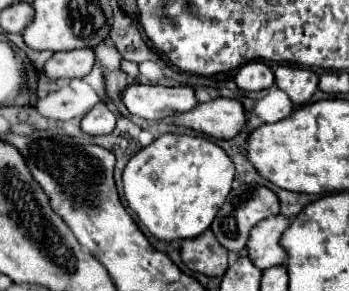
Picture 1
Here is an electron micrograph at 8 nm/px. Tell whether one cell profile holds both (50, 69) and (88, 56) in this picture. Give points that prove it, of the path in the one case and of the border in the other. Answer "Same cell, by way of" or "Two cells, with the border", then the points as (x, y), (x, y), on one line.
Same cell, by way of (70, 60)

